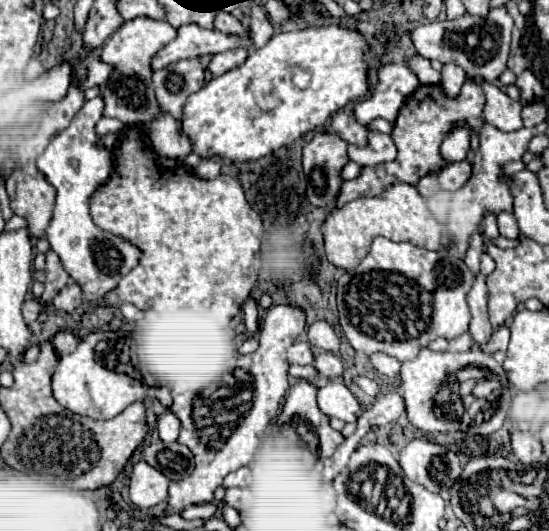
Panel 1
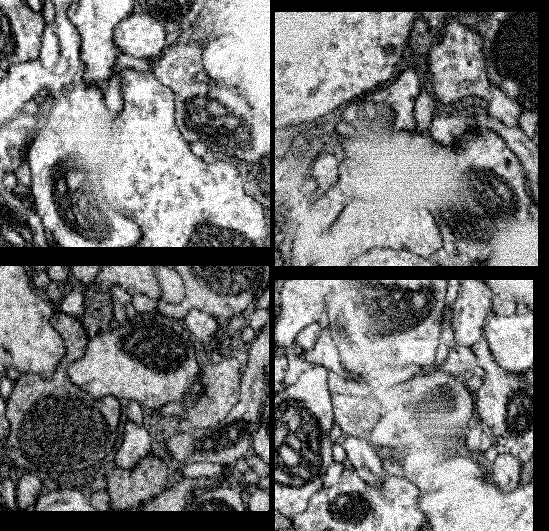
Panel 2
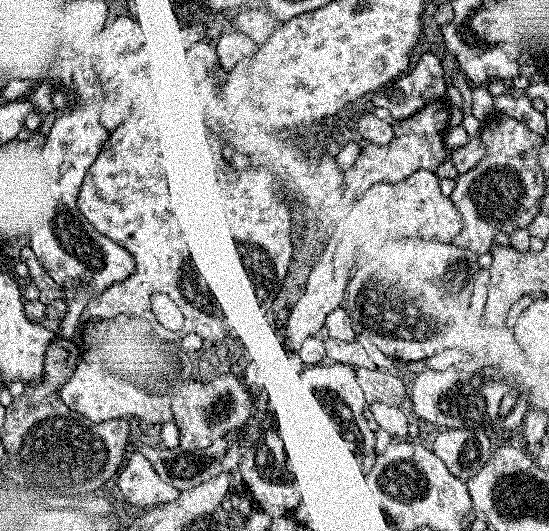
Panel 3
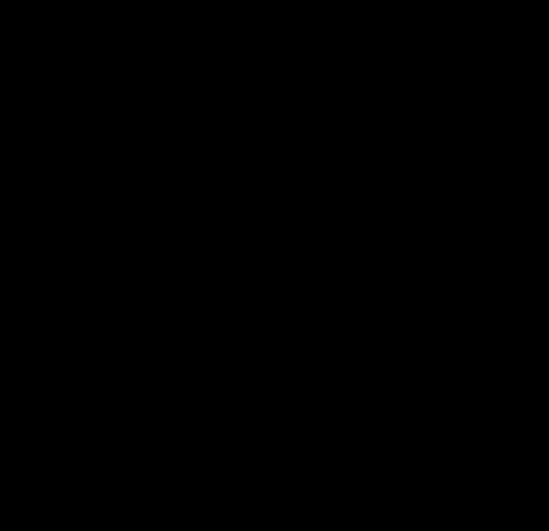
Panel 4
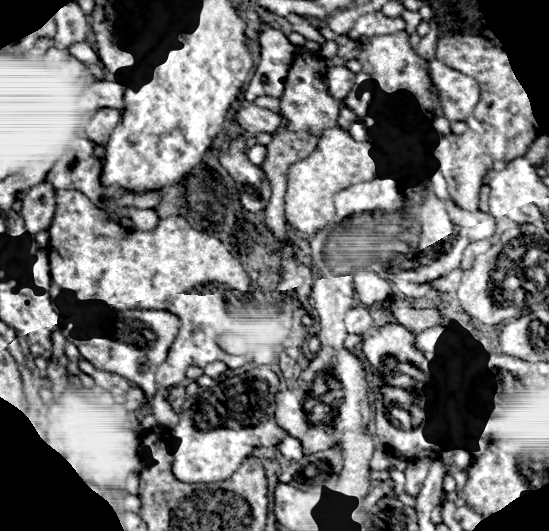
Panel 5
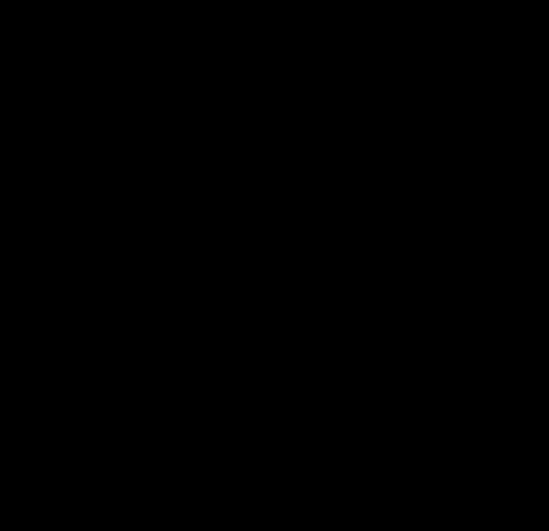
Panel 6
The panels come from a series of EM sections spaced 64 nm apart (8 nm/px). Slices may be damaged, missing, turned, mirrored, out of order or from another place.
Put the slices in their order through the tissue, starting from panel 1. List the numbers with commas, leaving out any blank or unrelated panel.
1, 5, 3, 2

